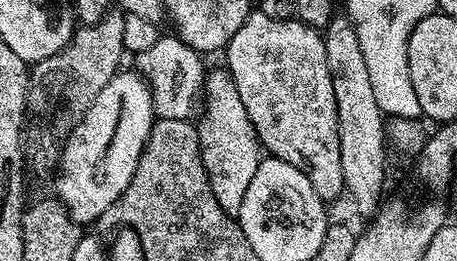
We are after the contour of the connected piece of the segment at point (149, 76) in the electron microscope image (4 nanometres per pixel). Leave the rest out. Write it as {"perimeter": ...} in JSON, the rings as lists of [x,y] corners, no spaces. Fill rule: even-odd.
{"perimeter":[[[162,34],[143,53],[135,56],[136,70],[144,79],[153,95],[153,109],[157,119],[188,119],[194,118],[203,95],[207,66],[202,56],[195,49],[186,45],[180,37],[174,34]],[[193,110],[194,115],[193,115]]]}

